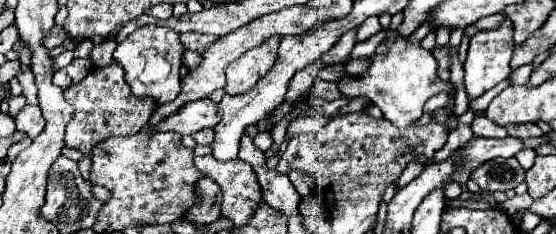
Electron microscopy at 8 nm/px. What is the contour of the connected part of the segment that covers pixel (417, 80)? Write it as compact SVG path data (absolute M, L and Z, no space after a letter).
M387 31L385 35L387 53L371 55L369 69L355 77L341 77L337 87L347 97L369 97L373 105L377 105L383 115L399 129L409 127L423 115L423 105L429 97L453 89L453 83L445 83L437 77L437 61L431 51L423 49L419 43L409 43L409 37L397 35L395 31Z

